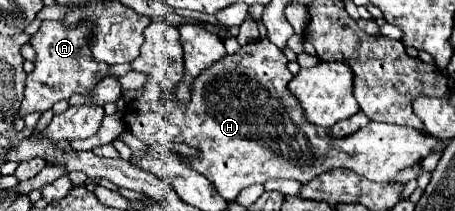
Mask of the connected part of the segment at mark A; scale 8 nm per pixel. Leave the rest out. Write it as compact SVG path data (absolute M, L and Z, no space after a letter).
M43 21L41 29L31 37L31 45L37 53L35 59L35 71L27 75L25 83L25 99L21 103L21 117L33 113L33 111L47 111L57 101L69 99L75 91L91 91L89 87L95 87L105 77L105 71L109 65L95 63L91 59L91 51L87 47L87 25L83 27L63 27L63 23L51 23Z

